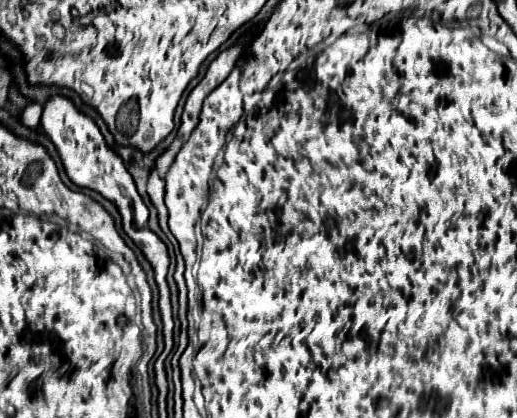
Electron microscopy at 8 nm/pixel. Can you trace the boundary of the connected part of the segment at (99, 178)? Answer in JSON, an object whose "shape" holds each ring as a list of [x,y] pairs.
{"shape":[[[53,97],[47,101],[47,105],[43,107],[43,115],[41,115],[41,125],[45,127],[45,133],[51,137],[53,145],[57,147],[65,173],[69,175],[69,179],[77,185],[77,187],[85,187],[85,189],[93,189],[97,193],[101,193],[105,199],[113,201],[117,205],[117,211],[121,215],[123,221],[123,231],[131,237],[131,241],[141,249],[141,253],[145,255],[145,259],[151,263],[153,273],[155,273],[155,283],[159,287],[159,313],[161,319],[167,317],[167,311],[171,311],[171,301],[169,301],[169,285],[165,281],[167,269],[169,269],[169,255],[167,255],[167,247],[165,243],[147,227],[147,217],[149,217],[149,209],[143,203],[141,195],[137,193],[137,187],[133,183],[133,177],[129,175],[129,171],[125,169],[121,157],[107,147],[101,131],[97,129],[97,125],[83,113],[79,113],[73,103],[67,97]]]}

